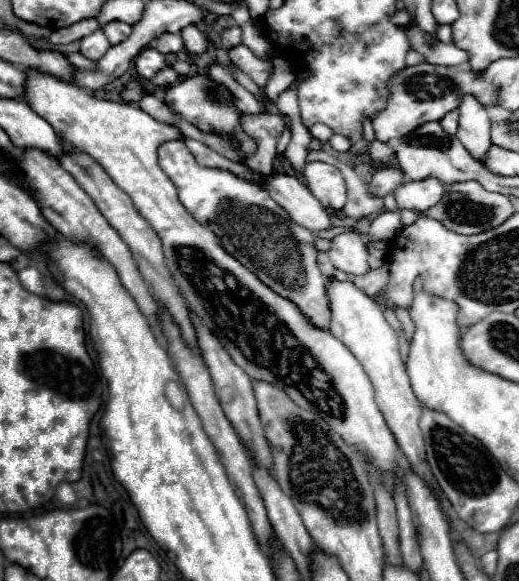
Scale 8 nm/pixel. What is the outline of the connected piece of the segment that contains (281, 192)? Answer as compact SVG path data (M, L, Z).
M273 174L263 178L265 190L269 190L271 198L297 222L299 226L319 232L329 228L329 212L321 206L321 202L311 194L307 186L303 186L295 176Z

